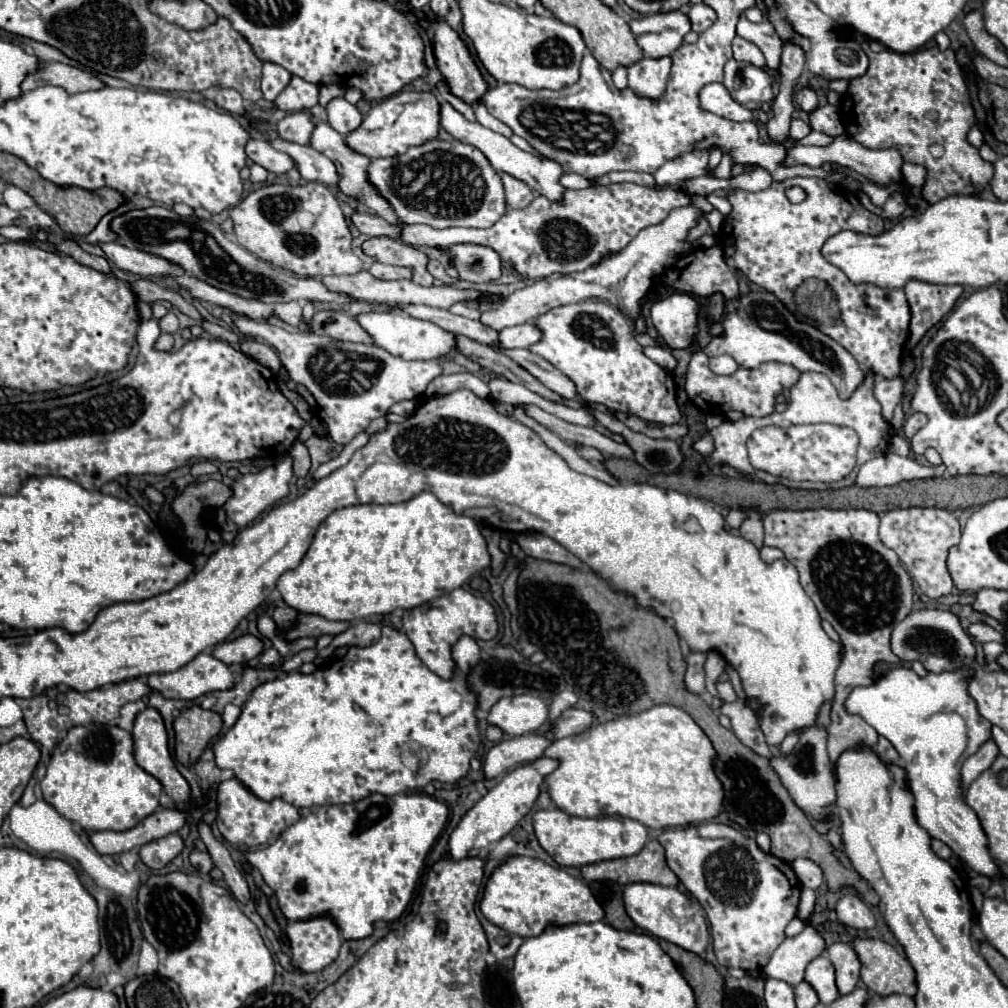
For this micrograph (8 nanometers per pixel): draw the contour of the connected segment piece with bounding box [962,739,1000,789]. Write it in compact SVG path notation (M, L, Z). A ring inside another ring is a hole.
M988 739L972 757L968 757L962 765L962 787L966 789L970 785L970 781L974 781L974 777L978 777L978 773L986 771L994 763L998 753L1000 751L998 751L996 741Z

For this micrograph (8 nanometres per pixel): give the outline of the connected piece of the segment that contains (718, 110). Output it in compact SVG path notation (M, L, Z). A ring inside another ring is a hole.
M708 83L700 91L700 109L710 111L730 121L750 121L752 119L752 111L736 103L722 83Z

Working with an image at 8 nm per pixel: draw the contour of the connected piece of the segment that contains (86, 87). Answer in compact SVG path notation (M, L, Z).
M40 61L40 69L38 73L32 73L24 79L22 83L22 91L34 91L38 87L44 85L54 85L54 87L62 87L68 93L84 93L84 91L96 91L106 87L94 73L72 67L72 65L64 65L64 63L42 63Z

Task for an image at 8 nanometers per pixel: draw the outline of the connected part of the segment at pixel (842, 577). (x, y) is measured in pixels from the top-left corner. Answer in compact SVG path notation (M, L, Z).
M866 509L772 511L772 513L768 513L768 515L764 517L764 531L766 531L764 545L778 547L778 549L784 551L786 559L788 559L788 561L798 569L798 573L800 573L800 583L802 583L804 591L808 593L808 597L814 601L814 605L816 605L820 617L822 617L824 621L828 621L828 623L836 629L836 633L838 633L840 639L842 639L842 645L844 645L844 649L846 649L846 655L842 657L842 663L840 663L840 667L838 667L838 671L836 671L836 695L834 695L832 711L830 711L830 719L832 719L832 723L830 723L830 727L828 727L828 755L830 755L830 761L832 761L832 763L836 763L836 759L840 757L840 753L846 751L846 749L858 749L858 747L862 747L862 745L868 745L868 747L874 747L874 745L876 745L876 741L878 741L878 733L876 733L876 729L870 727L870 725L868 725L860 715L850 715L850 713L844 709L844 701L848 699L848 695L850 695L850 691L852 691L854 687L872 685L872 673L874 673L874 665L876 665L876 663L880 663L880 661L884 661L884 663L898 663L898 657L890 651L890 633L892 633L894 625L896 625L898 621L902 621L902 619L912 611L912 605L910 605L910 585L912 585L912 579L910 579L910 575L906 573L906 569L900 565L898 555L896 555L892 549L888 549L888 547L880 541L880 537L878 537L878 523L880 523L880 517L878 517L876 513L872 513L872 511L866 511Z

